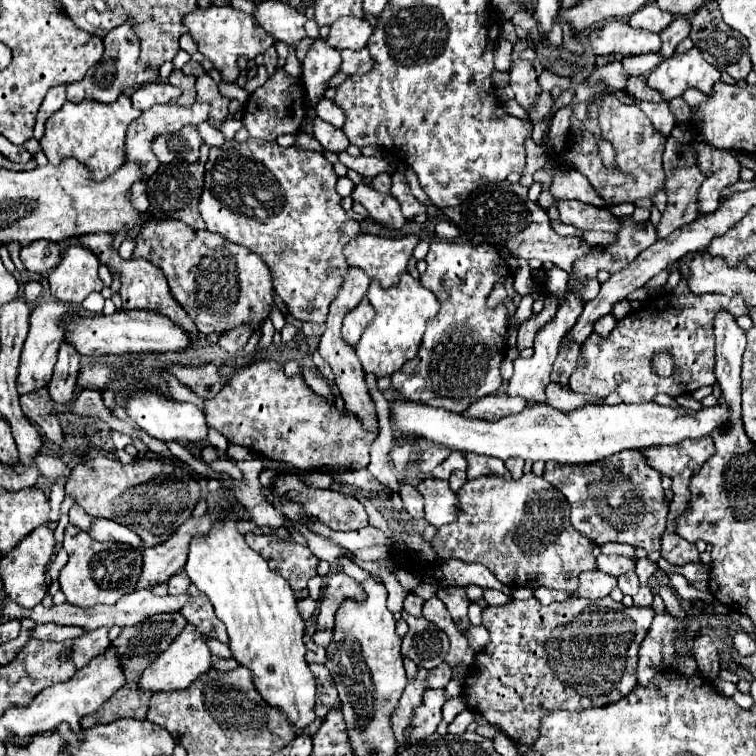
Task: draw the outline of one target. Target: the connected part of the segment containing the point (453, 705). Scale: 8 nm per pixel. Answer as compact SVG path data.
M455 697L455 699L449 699L445 705L443 705L443 719L447 723L451 723L455 719L457 713L461 713L465 709L465 699L463 697Z

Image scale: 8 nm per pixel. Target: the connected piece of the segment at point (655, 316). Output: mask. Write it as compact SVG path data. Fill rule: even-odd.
M687 287L687 295L661 295L657 301L659 303L651 301L649 305L643 305L637 311L631 311L627 317L619 319L609 337L591 333L591 339L587 339L587 343L581 347L577 369L569 379L569 387L575 393L607 397L615 391L619 393L623 403L647 403L653 401L657 393L677 397L689 395L703 385L715 385L713 321L719 311L731 313L735 319L741 315L749 315L751 307L747 307L743 295L695 295ZM673 299L677 301L677 305L673 305ZM661 351L667 351L673 357L675 371L671 373L671 377L661 377L653 371L653 355ZM617 373L623 373L623 383L616 384Z

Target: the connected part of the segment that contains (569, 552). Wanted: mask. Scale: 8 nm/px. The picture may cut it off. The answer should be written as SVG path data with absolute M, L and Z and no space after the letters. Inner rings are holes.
M527 473L521 479L503 479L497 475L469 479L459 489L459 515L457 521L443 525L433 537L433 547L441 559L461 559L465 563L485 565L501 583L509 587L551 587L575 593L577 577L583 571L593 571L593 543L571 527L571 507L563 493L543 479L543 475Z

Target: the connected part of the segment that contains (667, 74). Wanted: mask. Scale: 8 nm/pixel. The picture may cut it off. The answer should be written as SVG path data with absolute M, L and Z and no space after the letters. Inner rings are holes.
M695 47L687 53L673 53L647 77L647 85L661 91L665 99L679 97L689 87L709 95L715 81L719 81L719 71Z

